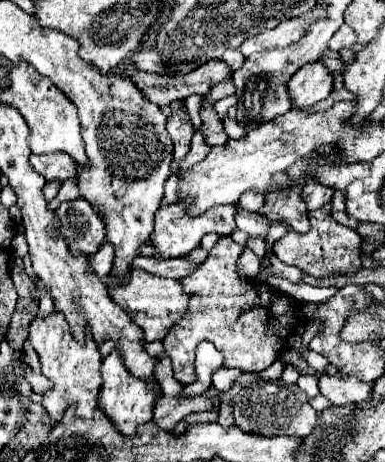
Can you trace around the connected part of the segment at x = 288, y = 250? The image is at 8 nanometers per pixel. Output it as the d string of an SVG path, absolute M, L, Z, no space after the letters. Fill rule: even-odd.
M324 204L322 208L310 212L310 224L310 232L288 232L274 242L274 254L282 262L298 266L304 274L316 278L326 278L334 274L354 274L362 268L362 238L356 230L342 226L332 218L332 204Z

